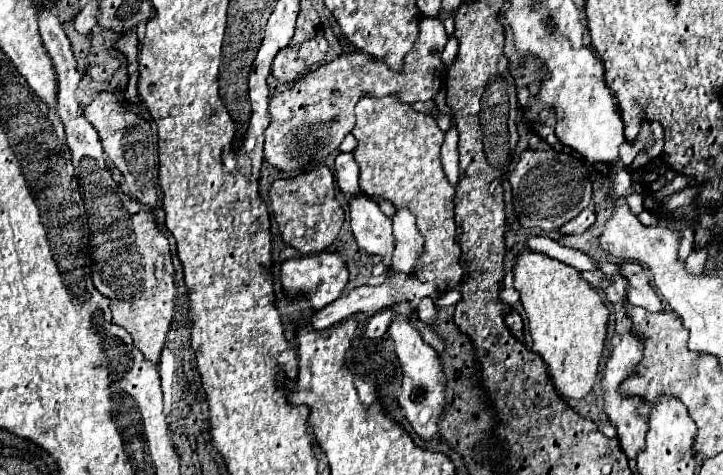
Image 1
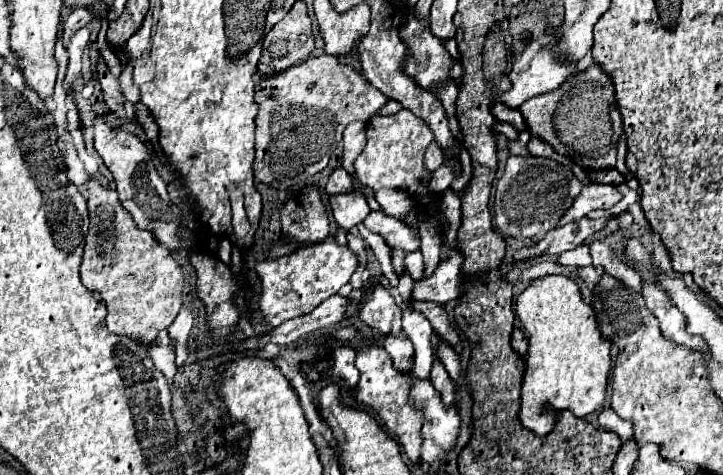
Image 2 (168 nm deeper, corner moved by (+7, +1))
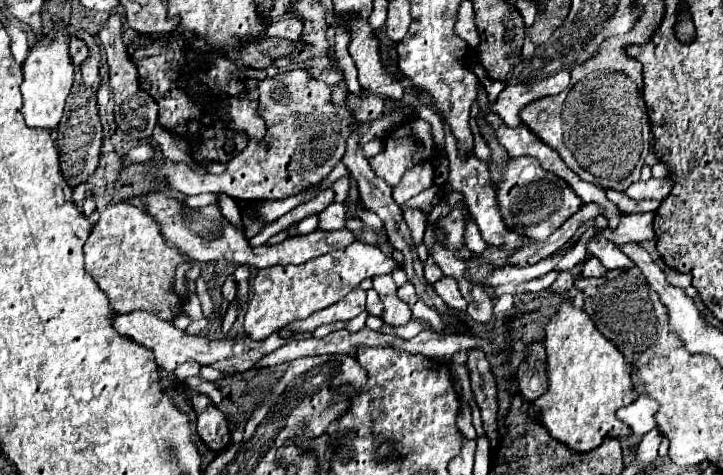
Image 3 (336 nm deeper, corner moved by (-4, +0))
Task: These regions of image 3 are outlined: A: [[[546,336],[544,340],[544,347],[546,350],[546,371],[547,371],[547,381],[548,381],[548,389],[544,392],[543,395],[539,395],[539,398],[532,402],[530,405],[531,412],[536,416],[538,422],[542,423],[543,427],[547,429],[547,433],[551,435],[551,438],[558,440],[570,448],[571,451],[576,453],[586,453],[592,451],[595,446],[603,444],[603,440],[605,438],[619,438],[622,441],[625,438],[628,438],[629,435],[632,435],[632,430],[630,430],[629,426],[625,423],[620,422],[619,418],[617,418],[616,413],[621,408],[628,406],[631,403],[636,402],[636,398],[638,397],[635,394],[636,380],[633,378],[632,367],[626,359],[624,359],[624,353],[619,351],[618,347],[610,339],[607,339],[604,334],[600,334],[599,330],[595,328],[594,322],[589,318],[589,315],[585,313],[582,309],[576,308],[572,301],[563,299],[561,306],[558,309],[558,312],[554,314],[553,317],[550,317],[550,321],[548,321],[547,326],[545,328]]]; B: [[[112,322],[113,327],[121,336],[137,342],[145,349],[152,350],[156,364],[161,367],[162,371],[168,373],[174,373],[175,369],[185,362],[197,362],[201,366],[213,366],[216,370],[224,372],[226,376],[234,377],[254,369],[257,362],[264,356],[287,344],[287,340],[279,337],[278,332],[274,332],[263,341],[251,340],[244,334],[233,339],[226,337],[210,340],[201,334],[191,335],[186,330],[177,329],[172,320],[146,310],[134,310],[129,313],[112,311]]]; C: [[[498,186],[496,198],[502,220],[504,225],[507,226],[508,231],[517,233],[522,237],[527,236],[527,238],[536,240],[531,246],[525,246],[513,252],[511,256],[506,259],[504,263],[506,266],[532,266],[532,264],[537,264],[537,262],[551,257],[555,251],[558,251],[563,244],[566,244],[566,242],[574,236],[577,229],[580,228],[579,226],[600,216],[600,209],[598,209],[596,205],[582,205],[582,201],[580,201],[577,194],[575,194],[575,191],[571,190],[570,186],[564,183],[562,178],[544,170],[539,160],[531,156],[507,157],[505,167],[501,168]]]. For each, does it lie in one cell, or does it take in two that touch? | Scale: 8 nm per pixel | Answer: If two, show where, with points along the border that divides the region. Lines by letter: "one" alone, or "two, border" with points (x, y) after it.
A: one
B: one
C: two, border (582, 205), (549, 237), (536, 241)

